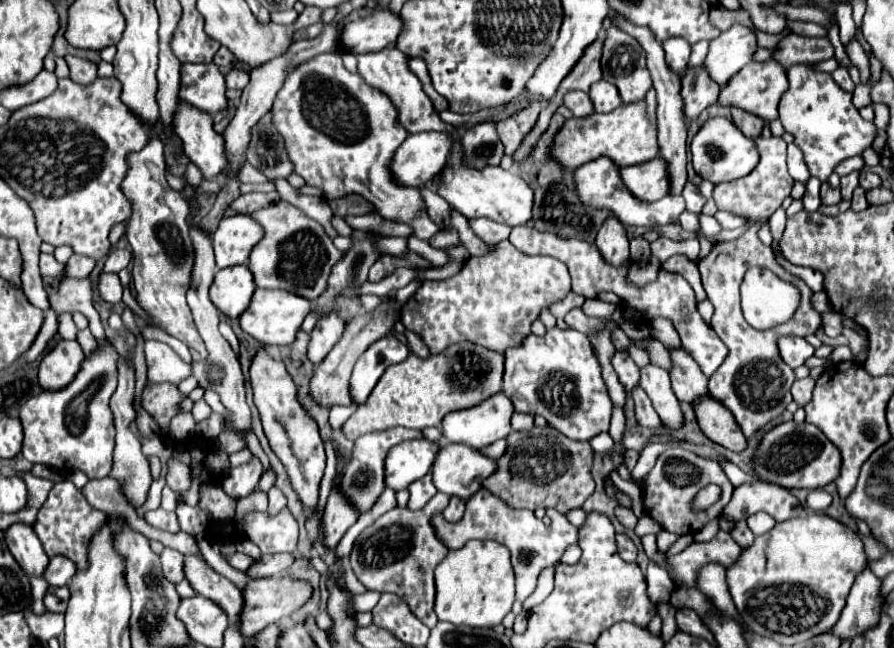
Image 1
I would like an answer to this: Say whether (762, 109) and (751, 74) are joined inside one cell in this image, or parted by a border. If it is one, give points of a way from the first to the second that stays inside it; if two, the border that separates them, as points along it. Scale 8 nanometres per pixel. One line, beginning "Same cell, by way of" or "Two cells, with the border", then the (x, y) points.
Same cell, by way of (759, 98)

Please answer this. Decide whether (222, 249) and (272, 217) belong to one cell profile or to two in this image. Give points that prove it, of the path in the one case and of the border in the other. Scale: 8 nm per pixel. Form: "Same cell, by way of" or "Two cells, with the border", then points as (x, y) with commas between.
Two cells, with the border (247, 264), (251, 252), (254, 250), (254, 247), (264, 238), (265, 235), (265, 227), (259, 222), (259, 220), (253, 218), (252, 215)

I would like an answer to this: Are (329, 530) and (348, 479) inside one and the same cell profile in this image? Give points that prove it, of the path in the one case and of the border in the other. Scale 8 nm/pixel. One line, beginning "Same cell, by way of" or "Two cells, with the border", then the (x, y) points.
Two cells, with the border (336, 479), (339, 494), (341, 494), (343, 498), (346, 498), (347, 502), (351, 503), (351, 506), (353, 506), (353, 508), (359, 513), (359, 515)

